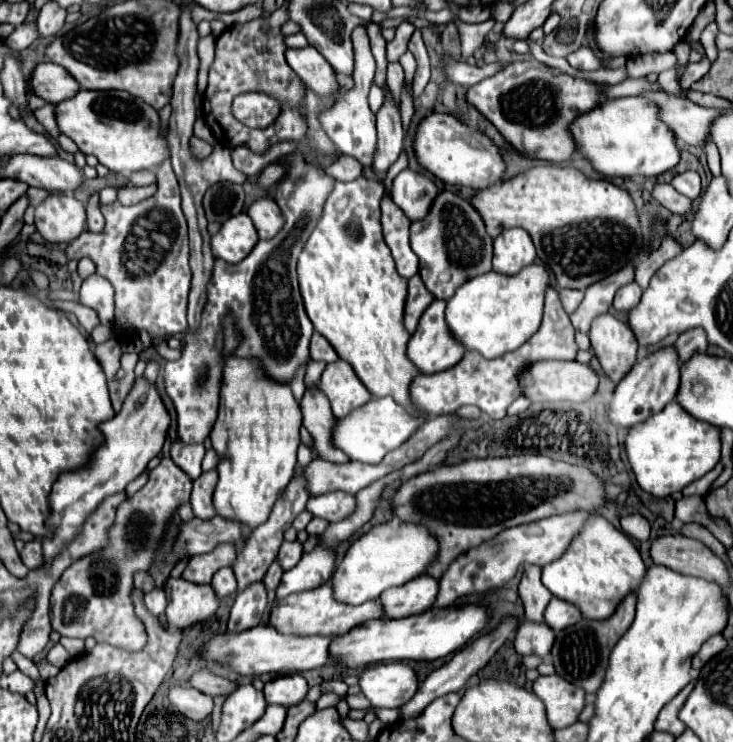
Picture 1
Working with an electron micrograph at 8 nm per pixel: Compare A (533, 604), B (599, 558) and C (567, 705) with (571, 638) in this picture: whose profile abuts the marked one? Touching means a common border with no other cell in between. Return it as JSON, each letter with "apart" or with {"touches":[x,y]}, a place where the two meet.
{"A":"apart","B":{"touches":[612,613]},"C":{"touches":[571,682]}}

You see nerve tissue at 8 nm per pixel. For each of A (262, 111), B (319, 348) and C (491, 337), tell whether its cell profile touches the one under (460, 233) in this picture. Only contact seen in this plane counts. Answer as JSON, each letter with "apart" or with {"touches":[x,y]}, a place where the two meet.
{"A":"apart","B":"apart","C":{"touches":[467,281]}}

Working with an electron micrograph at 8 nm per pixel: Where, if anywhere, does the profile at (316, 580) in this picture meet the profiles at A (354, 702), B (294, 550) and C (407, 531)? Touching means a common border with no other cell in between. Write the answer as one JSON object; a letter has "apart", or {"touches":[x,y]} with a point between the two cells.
{"A":"apart","B":{"touches":[295,564]},"C":{"touches":[333,572]}}

